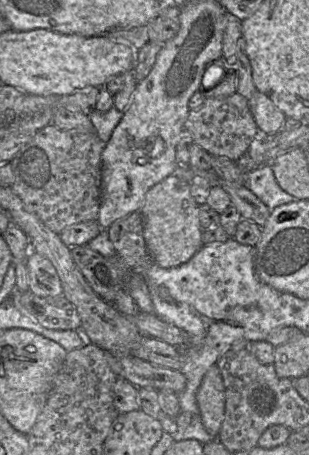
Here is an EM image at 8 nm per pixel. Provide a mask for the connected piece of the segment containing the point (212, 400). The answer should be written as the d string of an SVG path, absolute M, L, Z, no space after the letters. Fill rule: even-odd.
M217 364L212 365L203 376L196 400L205 429L218 439L225 416L225 387Z

